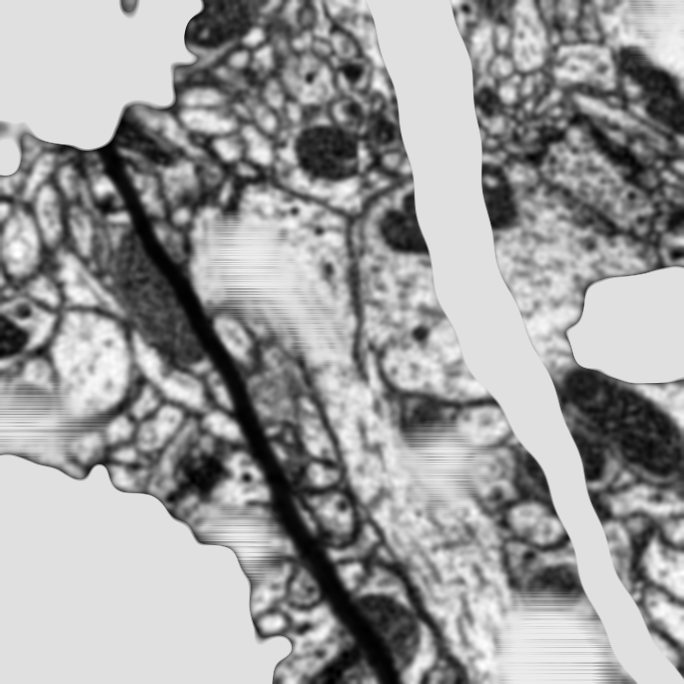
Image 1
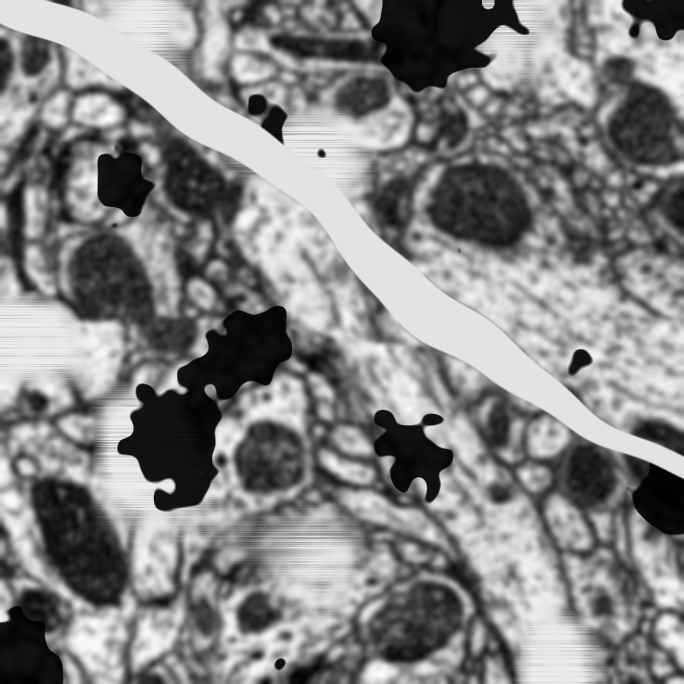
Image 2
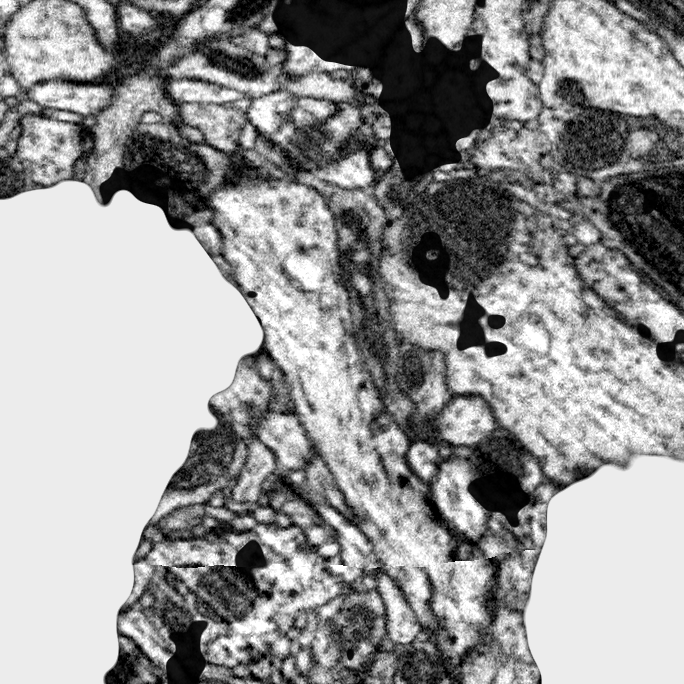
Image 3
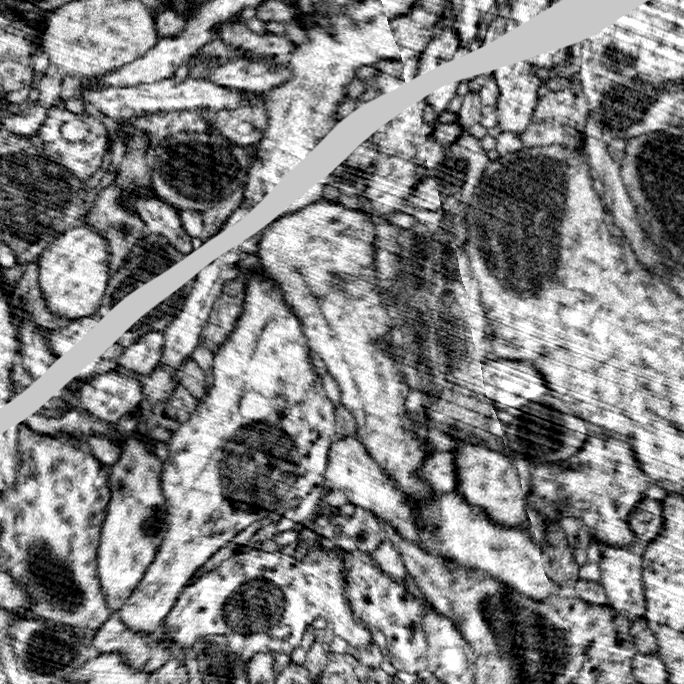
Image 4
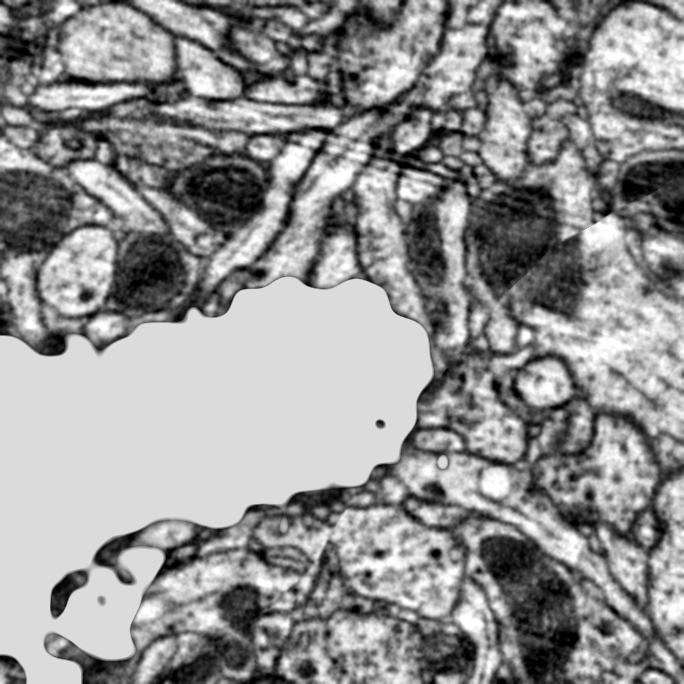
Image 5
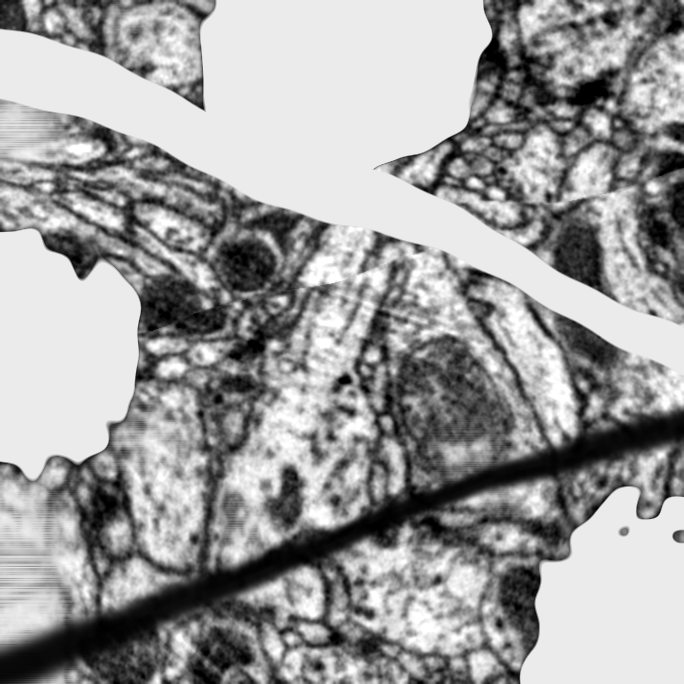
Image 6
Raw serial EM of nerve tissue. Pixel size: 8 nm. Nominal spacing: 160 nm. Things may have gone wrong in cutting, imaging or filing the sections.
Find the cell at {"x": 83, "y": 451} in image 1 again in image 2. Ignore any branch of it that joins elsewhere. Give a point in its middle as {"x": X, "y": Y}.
{"x": 82, "y": 428}

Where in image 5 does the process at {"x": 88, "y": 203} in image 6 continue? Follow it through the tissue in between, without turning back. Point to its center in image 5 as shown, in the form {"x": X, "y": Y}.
{"x": 104, "y": 182}

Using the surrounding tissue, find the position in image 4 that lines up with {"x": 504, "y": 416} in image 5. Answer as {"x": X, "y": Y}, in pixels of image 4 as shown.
{"x": 478, "y": 444}

